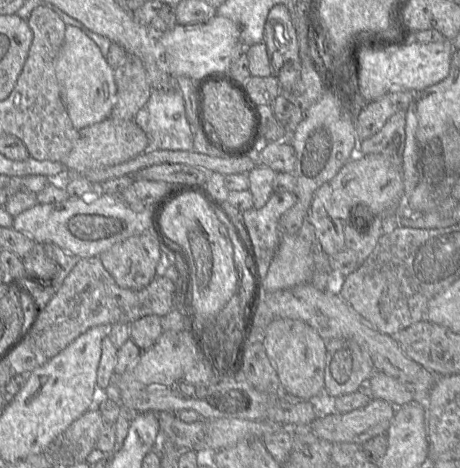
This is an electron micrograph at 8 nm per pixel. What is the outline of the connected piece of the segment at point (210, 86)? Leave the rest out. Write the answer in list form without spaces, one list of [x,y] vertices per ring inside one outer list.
[[[217,79],[206,84],[204,93],[204,116],[213,137],[229,149],[244,150],[251,143],[256,128],[255,114],[246,106],[242,94],[229,81]]]

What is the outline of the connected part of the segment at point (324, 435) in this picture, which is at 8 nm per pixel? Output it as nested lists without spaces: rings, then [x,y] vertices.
[[[377,398],[364,407],[350,412],[332,412],[318,416],[310,425],[309,429],[319,438],[334,443],[354,443],[362,445],[367,440],[385,434],[394,417],[396,406]]]

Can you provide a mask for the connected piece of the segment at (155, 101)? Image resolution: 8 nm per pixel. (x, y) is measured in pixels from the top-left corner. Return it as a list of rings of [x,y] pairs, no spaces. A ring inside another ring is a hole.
[[[177,88],[152,90],[145,108],[148,111],[149,149],[193,150],[193,133],[186,118],[183,96]]]

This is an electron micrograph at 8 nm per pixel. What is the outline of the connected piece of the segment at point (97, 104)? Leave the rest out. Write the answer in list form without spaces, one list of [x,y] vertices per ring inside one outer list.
[[[66,25],[64,43],[56,62],[56,78],[60,96],[76,130],[110,117],[116,102],[114,70],[108,65],[99,47],[81,29]]]

